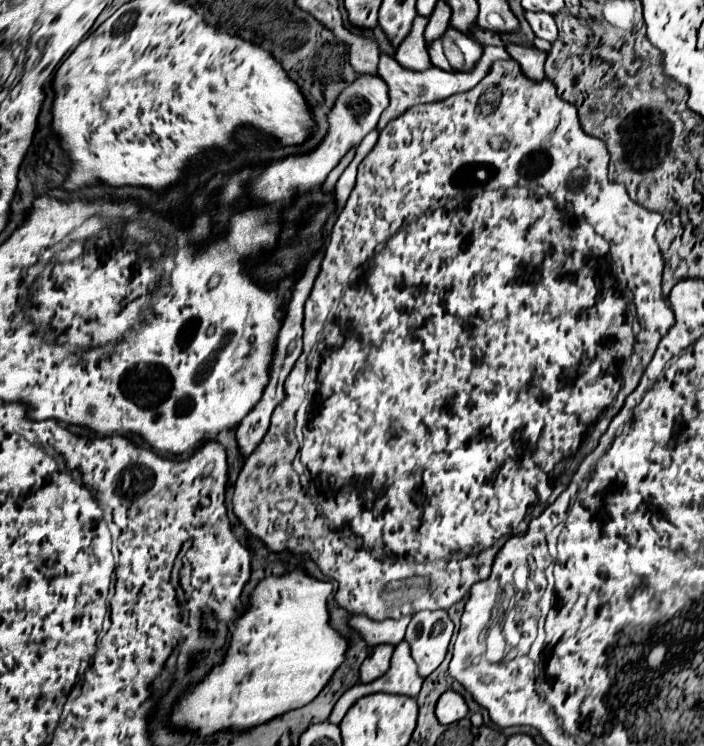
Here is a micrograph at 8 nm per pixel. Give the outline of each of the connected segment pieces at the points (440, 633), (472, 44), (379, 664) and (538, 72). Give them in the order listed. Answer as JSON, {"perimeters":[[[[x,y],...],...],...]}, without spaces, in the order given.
{"perimeters":[[[[445,610],[417,612],[407,626],[405,640],[419,666],[419,674],[427,678],[445,658],[453,634],[453,622]]],[[[447,28],[447,32],[443,34],[443,38],[451,38],[459,44],[461,52],[465,54],[465,68],[463,70],[471,70],[477,60],[481,58],[481,52],[483,52],[483,46],[473,38],[473,36],[465,36],[465,32],[457,32],[457,28]]],[[[391,644],[375,646],[371,650],[371,656],[361,664],[361,682],[367,684],[367,682],[373,682],[379,676],[383,676],[389,670],[391,654],[393,654],[393,646]]],[[[507,44],[507,52],[511,54],[513,60],[519,62],[525,76],[529,76],[533,80],[543,80],[543,76],[545,76],[543,64],[545,64],[547,52],[543,52],[535,46],[517,46],[517,44]]]]}

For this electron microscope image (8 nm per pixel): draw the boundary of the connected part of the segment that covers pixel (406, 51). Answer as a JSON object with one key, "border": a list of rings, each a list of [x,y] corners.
{"border":[[[417,16],[413,20],[413,28],[409,32],[409,36],[405,36],[405,40],[399,44],[399,48],[395,50],[395,60],[411,70],[427,70],[431,66],[429,62],[429,54],[427,54],[427,42],[423,38],[423,32],[427,28],[429,18]]]}

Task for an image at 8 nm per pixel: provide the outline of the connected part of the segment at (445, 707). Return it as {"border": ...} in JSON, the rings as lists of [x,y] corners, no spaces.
{"border":[[[447,690],[447,692],[439,698],[437,708],[435,708],[435,714],[439,716],[437,720],[439,720],[441,724],[445,724],[445,726],[447,726],[447,724],[453,724],[453,722],[457,722],[457,720],[461,720],[461,718],[465,718],[467,712],[469,712],[469,708],[467,708],[463,696],[457,694],[457,692],[453,692],[453,690]]]}

